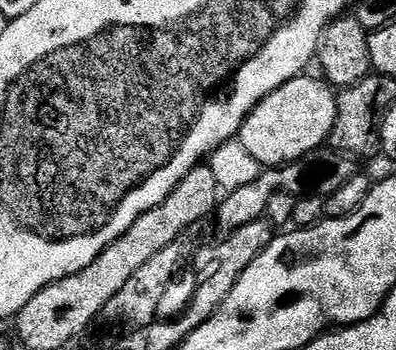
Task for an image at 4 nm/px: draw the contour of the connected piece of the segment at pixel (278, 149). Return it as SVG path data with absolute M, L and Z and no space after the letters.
M302 75L283 83L283 87L271 91L271 95L263 98L245 116L245 122L241 125L239 140L241 146L247 151L247 155L251 155L251 159L258 161L262 167L292 165L293 162L301 160L302 157L307 156L309 153L318 152L324 146L321 144L324 141L326 144L330 140L335 127L335 119L337 118L337 93L334 86L320 76L317 76L318 78L309 76Z

